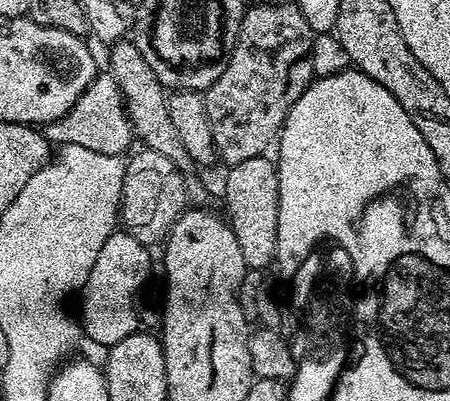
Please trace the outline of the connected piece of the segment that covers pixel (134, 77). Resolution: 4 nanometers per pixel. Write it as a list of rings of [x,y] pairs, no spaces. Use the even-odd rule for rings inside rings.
[[[131,39],[116,41],[110,46],[109,53],[111,53],[109,75],[115,80],[119,94],[123,96],[123,105],[127,108],[127,118],[131,120],[134,136],[138,140],[139,137],[143,140],[142,148],[157,151],[157,155],[165,155],[165,159],[169,159],[169,163],[173,163],[173,167],[177,167],[177,171],[183,174],[187,199],[192,206],[206,206],[207,189],[203,186],[202,179],[197,174],[191,173],[196,172],[197,166],[193,159],[189,159],[189,151],[185,151],[185,143],[181,143],[173,119],[169,119],[168,94],[165,92],[165,86],[157,79],[157,75],[153,75],[153,67],[145,63],[141,51],[137,51],[135,42]]]

